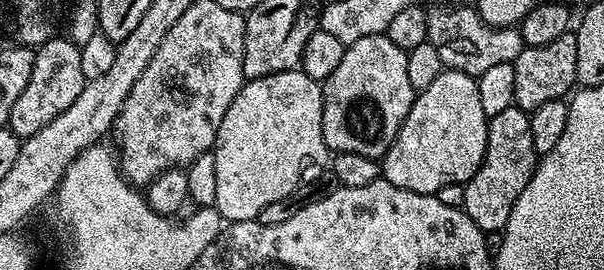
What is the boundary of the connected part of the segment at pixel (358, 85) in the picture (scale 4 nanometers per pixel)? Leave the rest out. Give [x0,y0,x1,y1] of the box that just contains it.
[322,34,415,160]

